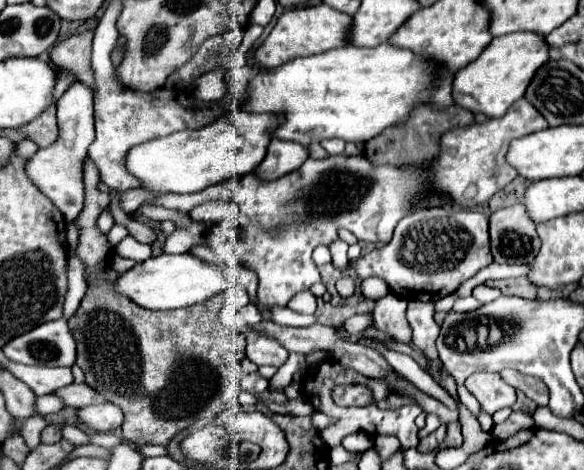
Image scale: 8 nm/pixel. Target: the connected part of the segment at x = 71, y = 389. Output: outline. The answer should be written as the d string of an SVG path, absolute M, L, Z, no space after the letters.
M71 383L67 387L61 387L55 391L55 395L59 399L63 399L65 405L81 409L85 405L95 405L95 403L103 403L105 399L101 395L97 395L97 391L93 391L87 383Z

